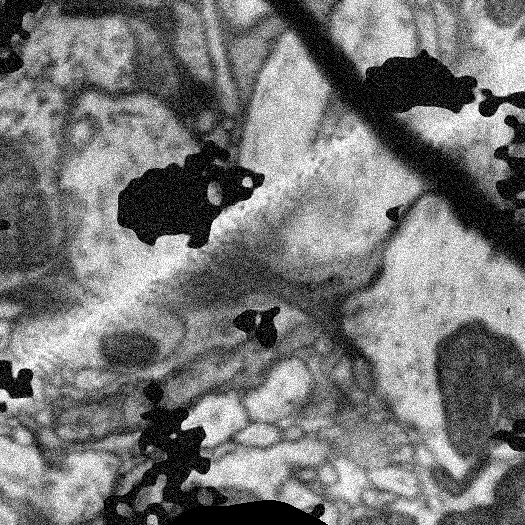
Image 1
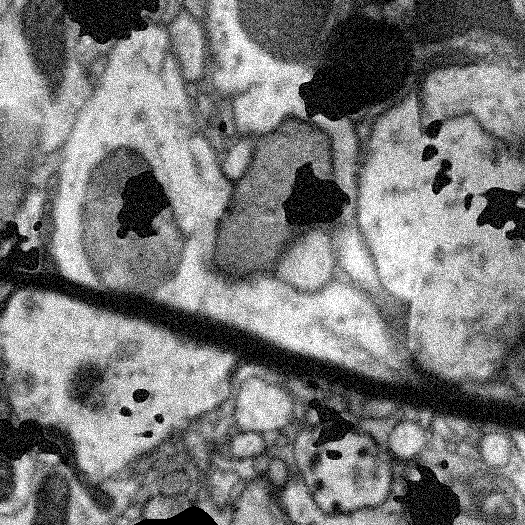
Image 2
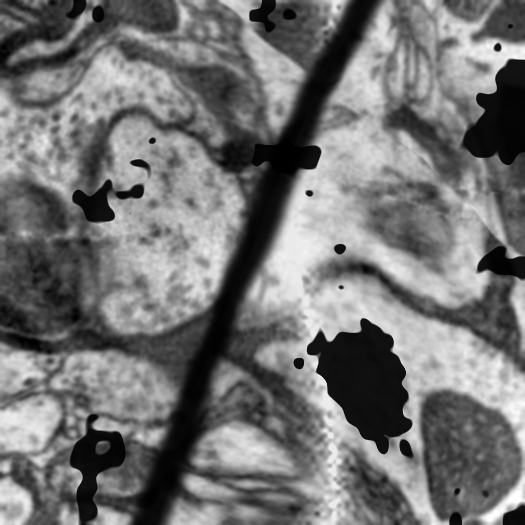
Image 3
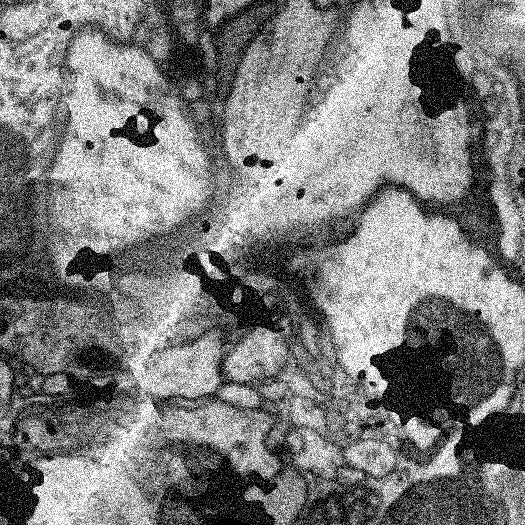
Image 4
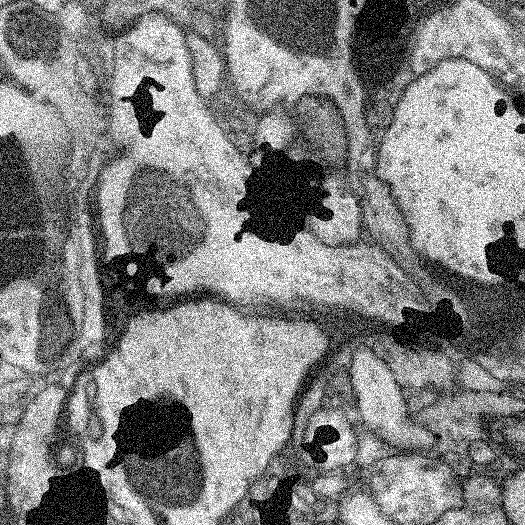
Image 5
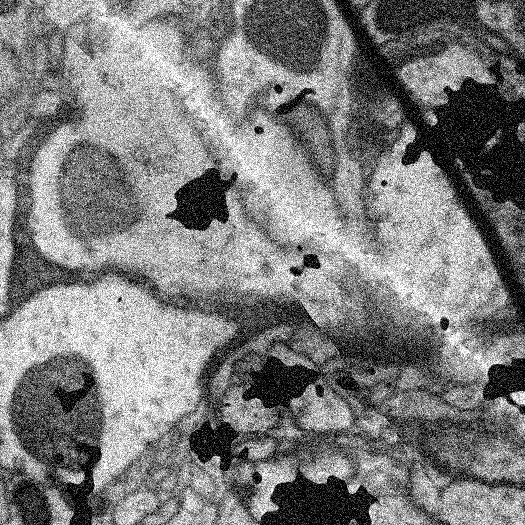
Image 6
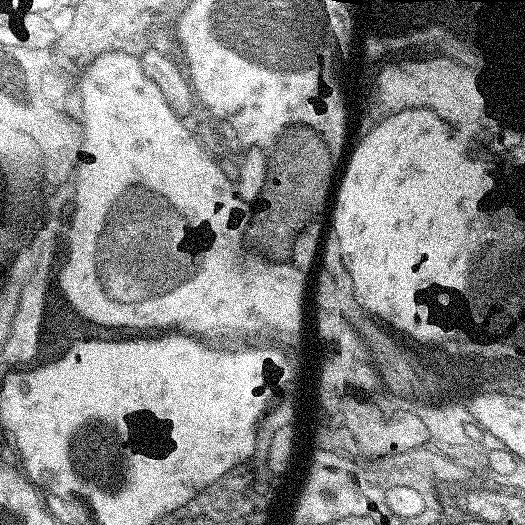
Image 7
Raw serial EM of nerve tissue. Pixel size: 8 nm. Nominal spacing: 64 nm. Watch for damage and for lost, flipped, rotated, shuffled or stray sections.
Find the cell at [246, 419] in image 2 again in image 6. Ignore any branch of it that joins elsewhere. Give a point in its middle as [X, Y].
[243, 409]

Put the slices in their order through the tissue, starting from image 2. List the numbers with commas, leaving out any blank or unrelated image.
2, 7, 5, 6, 3, 4, 1

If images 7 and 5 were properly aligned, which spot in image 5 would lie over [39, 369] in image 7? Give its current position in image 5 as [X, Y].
[105, 356]

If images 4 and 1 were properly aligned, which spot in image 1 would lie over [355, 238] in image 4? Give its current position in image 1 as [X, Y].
[382, 279]

